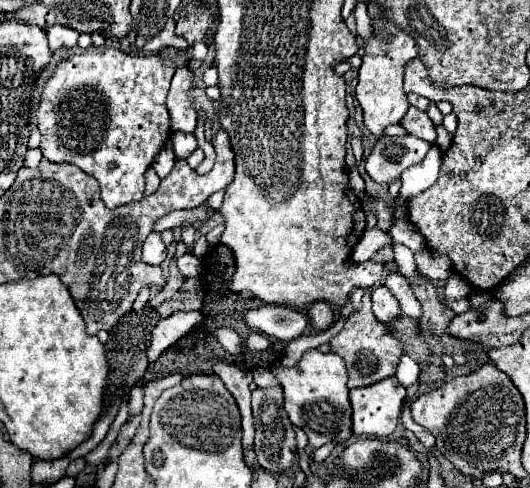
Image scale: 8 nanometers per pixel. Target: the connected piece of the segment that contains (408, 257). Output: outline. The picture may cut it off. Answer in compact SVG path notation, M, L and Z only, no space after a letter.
M393 244L393 248L395 248L395 260L399 264L399 270L405 276L409 276L409 280L417 280L417 270L415 270L415 260L413 260L411 250L401 244Z

